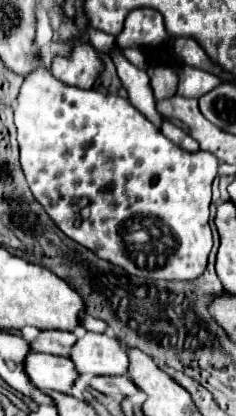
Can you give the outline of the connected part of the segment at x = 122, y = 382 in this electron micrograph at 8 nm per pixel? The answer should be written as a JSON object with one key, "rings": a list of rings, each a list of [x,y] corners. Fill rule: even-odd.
{"rings":[[[96,376],[90,380],[90,386],[116,400],[138,392],[138,388],[132,384],[132,380],[128,376]]]}

